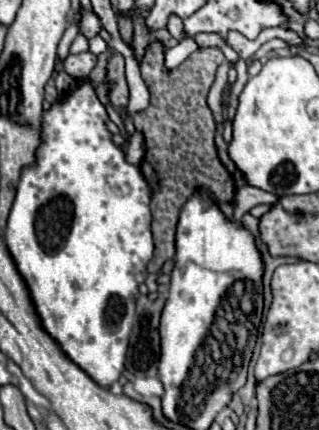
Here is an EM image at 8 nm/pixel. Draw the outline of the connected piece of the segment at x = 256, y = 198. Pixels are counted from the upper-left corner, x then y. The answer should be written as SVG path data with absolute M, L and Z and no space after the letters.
M241 186L235 190L235 214L233 216L241 218L253 206L275 202L275 200L279 200L279 196L275 196L271 192L265 192L265 190L255 188L255 186Z

